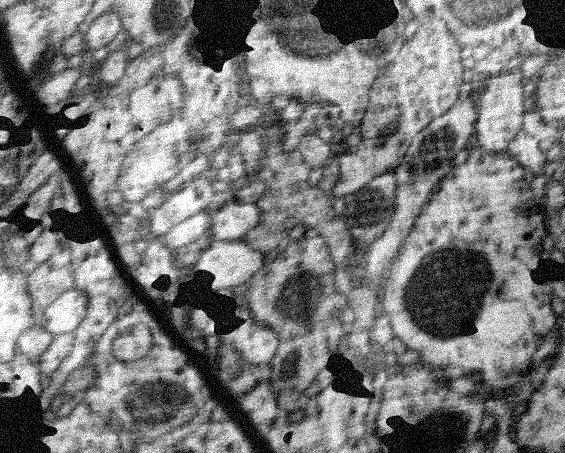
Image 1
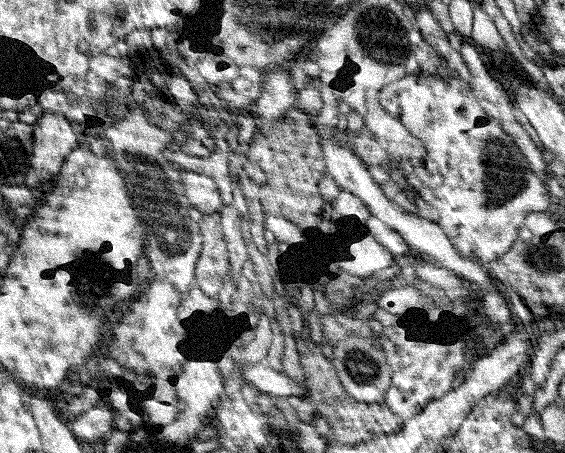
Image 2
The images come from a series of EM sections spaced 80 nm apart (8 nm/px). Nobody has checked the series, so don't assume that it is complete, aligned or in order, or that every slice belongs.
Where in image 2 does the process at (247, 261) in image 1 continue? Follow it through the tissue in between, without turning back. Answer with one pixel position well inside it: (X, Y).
(362, 255)

